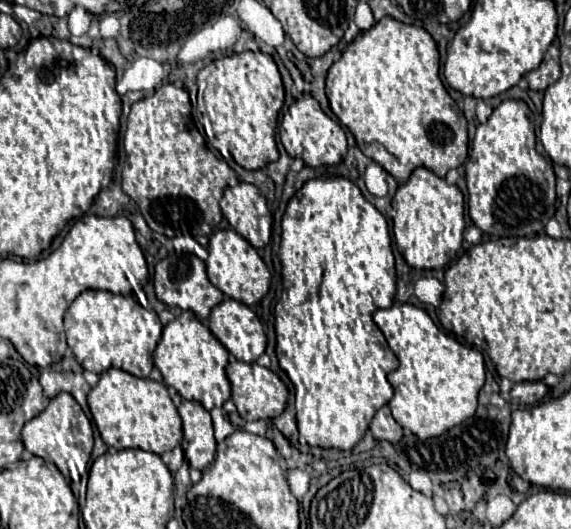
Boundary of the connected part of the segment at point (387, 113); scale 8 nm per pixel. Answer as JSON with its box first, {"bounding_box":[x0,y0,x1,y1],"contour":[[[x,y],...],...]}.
{"bounding_box":[327,16,467,184],"contour":[[[391,16],[381,18],[371,30],[353,40],[341,60],[333,62],[327,72],[327,98],[331,110],[343,126],[347,126],[365,156],[381,164],[399,184],[405,184],[411,172],[419,166],[429,168],[437,176],[457,168],[467,158],[467,120],[455,100],[447,94],[440,71],[437,44],[425,28],[403,24]]]}

